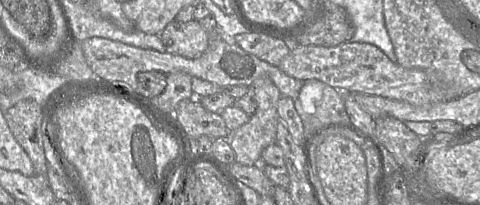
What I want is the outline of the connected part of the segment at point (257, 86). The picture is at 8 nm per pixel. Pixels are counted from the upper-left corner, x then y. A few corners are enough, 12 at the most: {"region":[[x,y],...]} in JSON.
{"region":[[269,77],[250,88],[256,112],[229,137],[235,160],[259,164],[276,143],[282,96]]}

